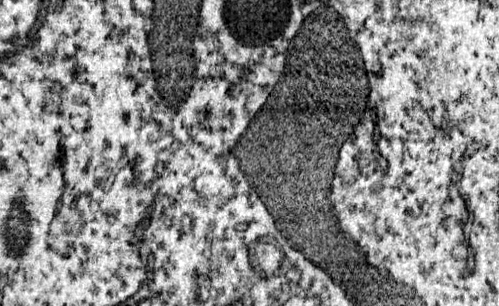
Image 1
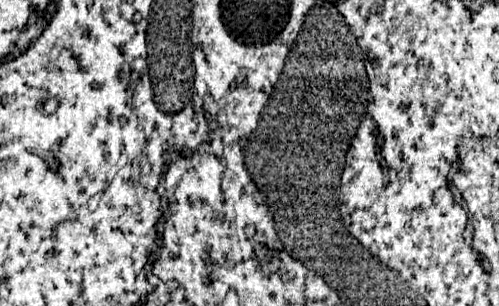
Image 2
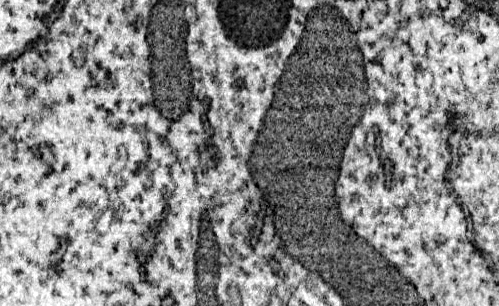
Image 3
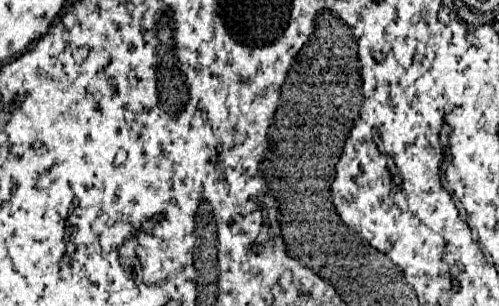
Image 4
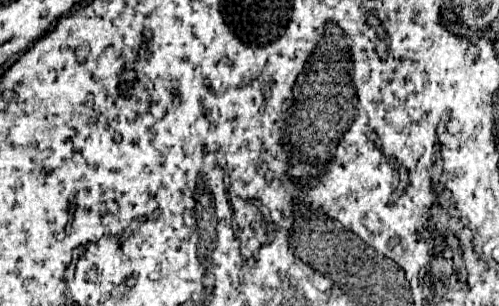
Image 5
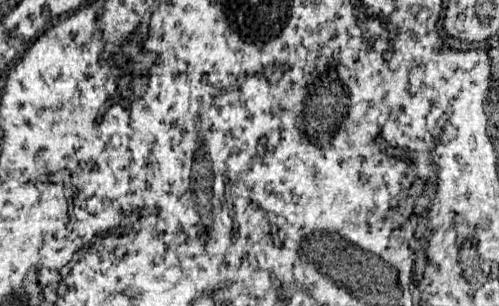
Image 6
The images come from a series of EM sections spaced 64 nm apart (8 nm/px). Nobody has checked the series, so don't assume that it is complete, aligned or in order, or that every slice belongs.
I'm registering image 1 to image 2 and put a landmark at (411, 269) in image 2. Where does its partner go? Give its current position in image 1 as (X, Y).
(409, 269)

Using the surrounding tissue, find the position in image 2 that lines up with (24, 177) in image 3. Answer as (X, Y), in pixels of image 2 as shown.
(24, 179)

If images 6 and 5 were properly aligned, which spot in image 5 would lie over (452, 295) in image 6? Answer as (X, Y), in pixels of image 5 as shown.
(455, 293)

